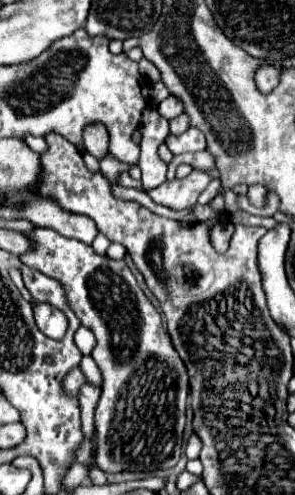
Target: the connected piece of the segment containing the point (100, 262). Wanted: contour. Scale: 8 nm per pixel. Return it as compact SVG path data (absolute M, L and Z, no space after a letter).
M35 229L31 233L27 233L27 237L33 241L33 247L21 255L21 261L31 267L31 269L37 269L53 279L59 279L65 287L65 293L67 293L67 299L69 299L69 305L71 309L75 311L75 315L81 319L81 323L85 327L89 327L95 337L97 337L97 345L91 353L91 357L95 359L95 363L99 365L101 373L103 373L103 393L101 393L101 399L99 399L99 405L95 409L95 427L97 427L97 437L99 437L99 451L97 451L97 467L103 469L103 471L111 471L111 473L119 473L119 471L157 471L157 469L165 469L165 467L173 467L181 455L181 447L183 447L183 429L185 429L185 411L187 411L187 395L189 395L189 375L187 375L187 367L185 363L181 361L179 353L175 351L173 343L171 343L171 337L169 333L165 331L163 327L163 321L161 321L161 313L153 307L153 303L147 299L147 295L141 291L141 287L137 285L131 269L127 267L127 263L123 259L115 261L115 259L109 259L107 255L99 255L95 253L95 249L91 245L85 245L77 239L67 239L59 233L55 233L53 229Z

